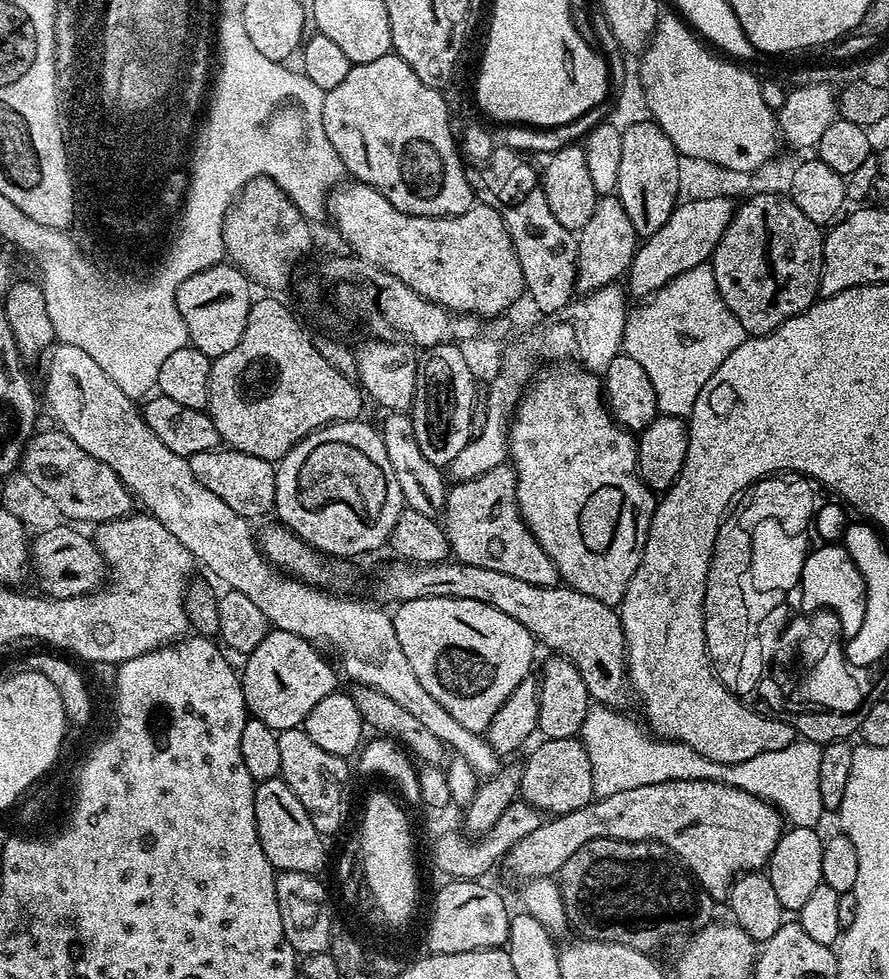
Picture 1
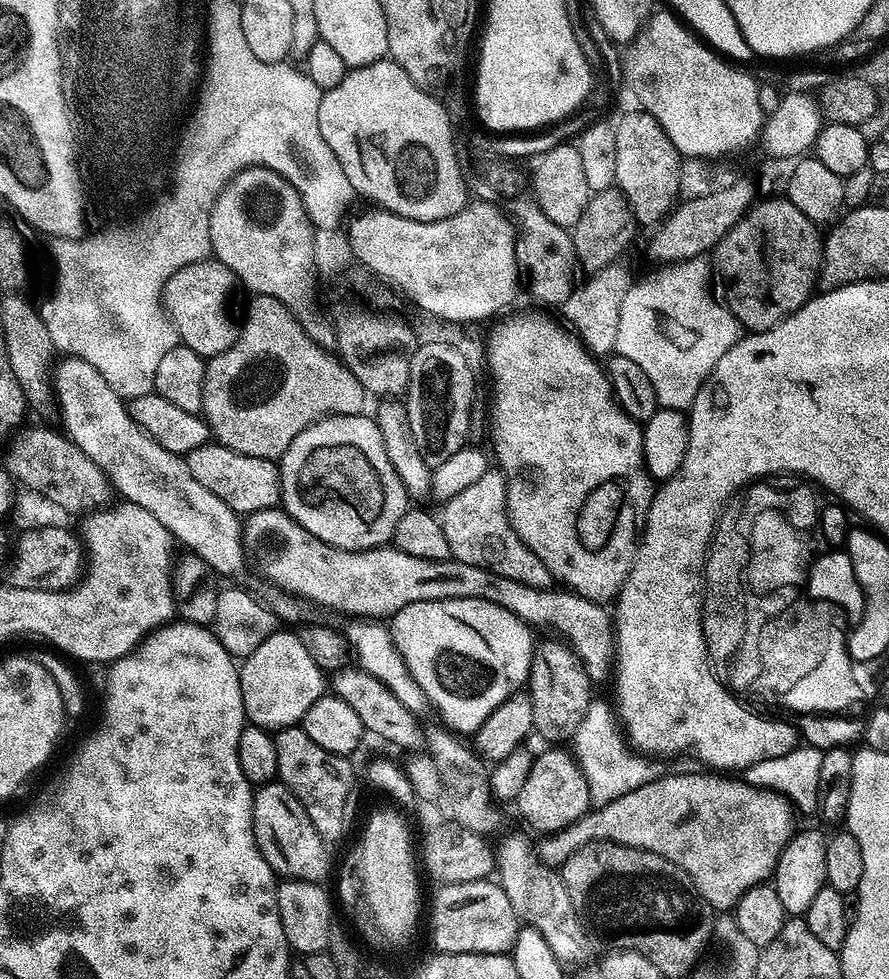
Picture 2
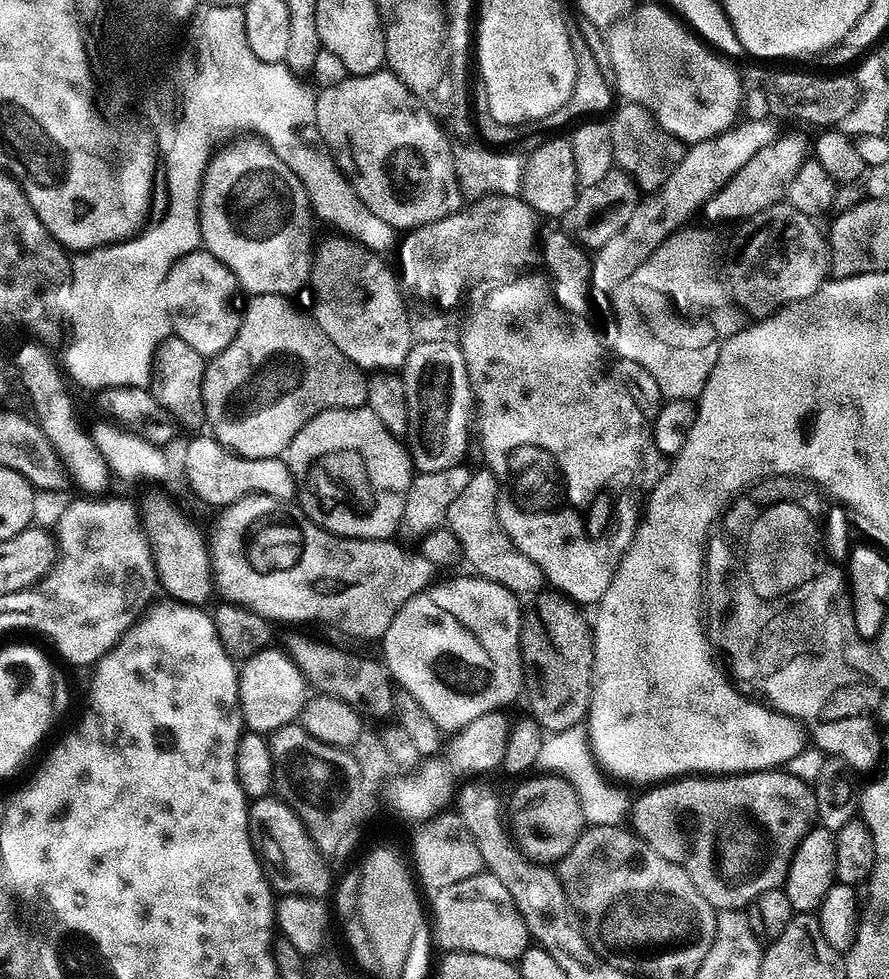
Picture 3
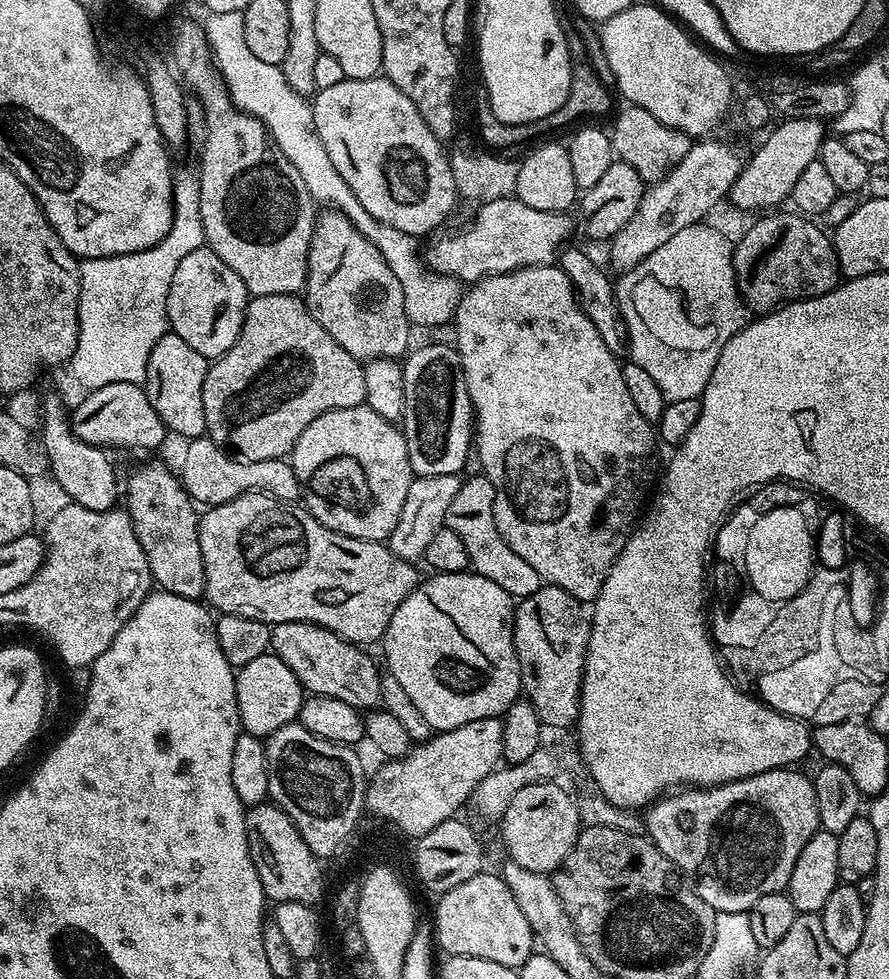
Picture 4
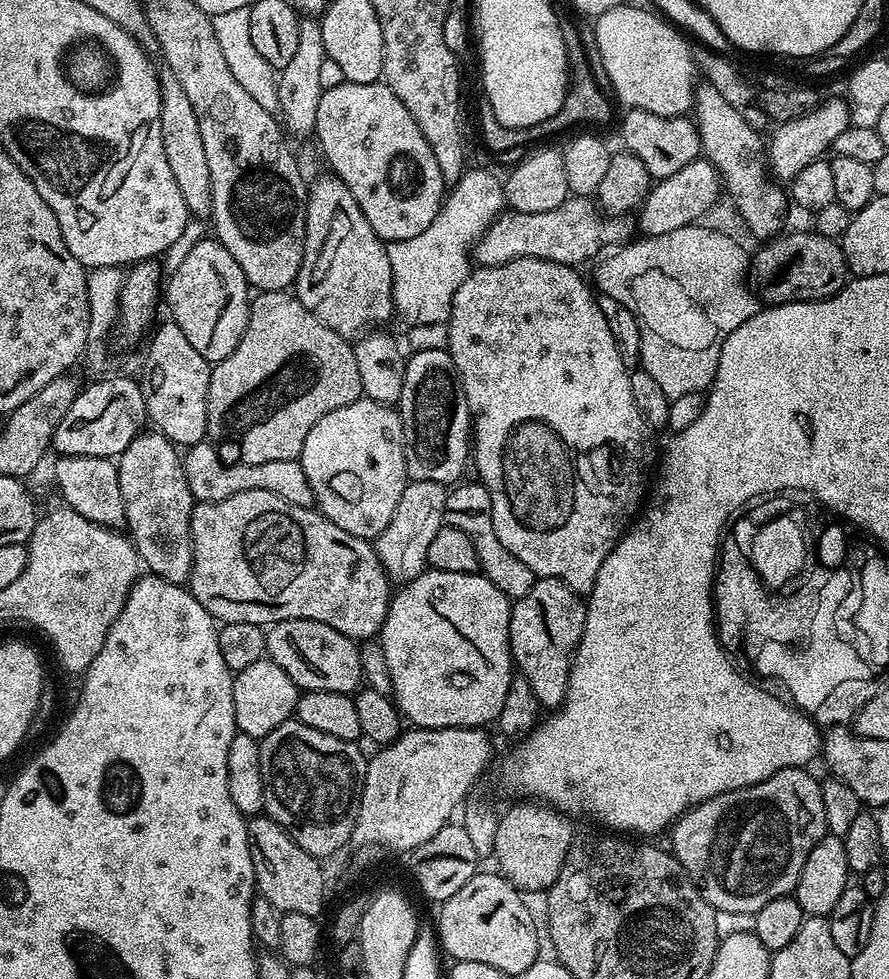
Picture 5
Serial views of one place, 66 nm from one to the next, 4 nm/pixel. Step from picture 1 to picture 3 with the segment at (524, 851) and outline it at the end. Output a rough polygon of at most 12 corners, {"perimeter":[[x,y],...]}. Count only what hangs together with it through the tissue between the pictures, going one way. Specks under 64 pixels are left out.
{"perimeter":[[786,770],[689,774],[631,831],[717,910],[781,887],[813,827]]}

